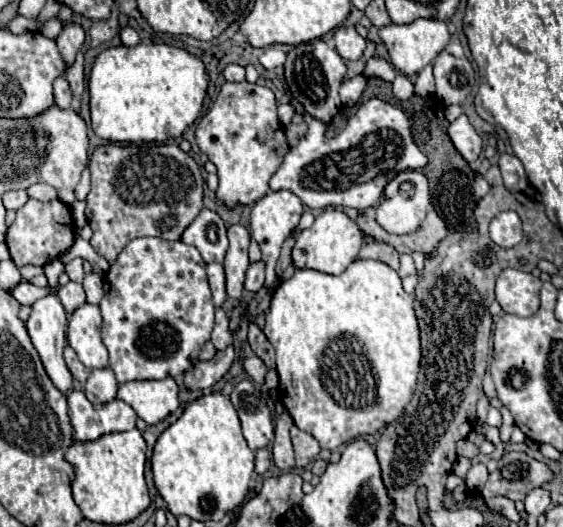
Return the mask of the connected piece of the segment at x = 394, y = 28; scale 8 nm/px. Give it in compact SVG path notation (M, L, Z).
M417 19L409 25L385 25L379 29L379 37L383 39L389 57L391 57L391 65L401 71L407 77L417 75L425 65L433 63L435 57L445 49L445 45L449 43L449 29L447 29L447 21L439 21L439 19Z

